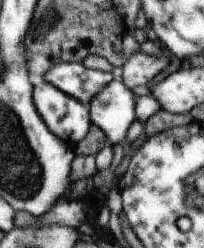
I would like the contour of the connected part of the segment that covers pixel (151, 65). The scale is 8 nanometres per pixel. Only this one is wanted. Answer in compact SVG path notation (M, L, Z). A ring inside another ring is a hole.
M137 50L121 66L122 84L131 90L147 85L168 64L168 57L154 58Z

